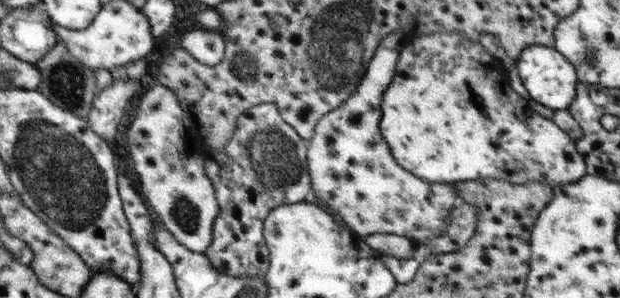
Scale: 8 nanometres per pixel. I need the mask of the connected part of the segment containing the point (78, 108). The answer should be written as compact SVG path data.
M60 42L51 53L43 57L36 65L44 74L44 83L41 84L39 91L45 93L55 104L68 109L77 116L87 119L93 112L96 98L98 97L99 84L94 70L85 63L82 63L77 57L73 56L67 44Z

